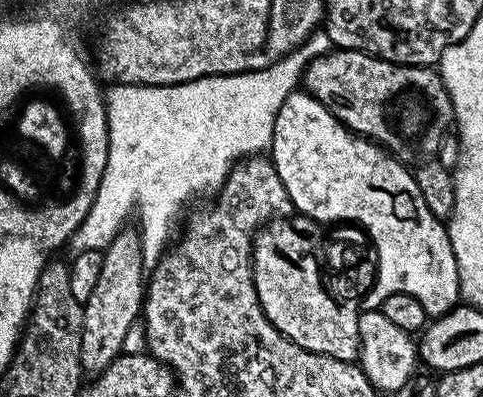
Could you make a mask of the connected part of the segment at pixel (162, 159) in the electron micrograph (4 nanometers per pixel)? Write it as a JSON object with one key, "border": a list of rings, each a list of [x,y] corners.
{"border":[[[319,29],[295,51],[259,71],[213,75],[167,87],[141,87],[131,83],[111,86],[111,91],[109,88],[104,95],[108,117],[108,165],[104,165],[104,181],[100,181],[96,201],[92,209],[88,209],[88,217],[78,226],[77,246],[83,251],[105,252],[107,245],[129,224],[126,222],[130,214],[138,210],[138,219],[142,222],[142,261],[147,268],[154,268],[171,246],[174,222],[178,214],[180,219],[187,210],[186,202],[201,191],[217,192],[235,163],[243,157],[263,154],[269,148],[280,105],[284,105],[291,91],[299,90],[308,65],[330,50],[328,33]]]}

